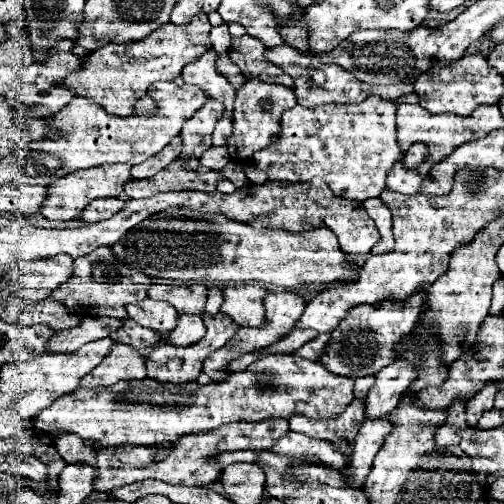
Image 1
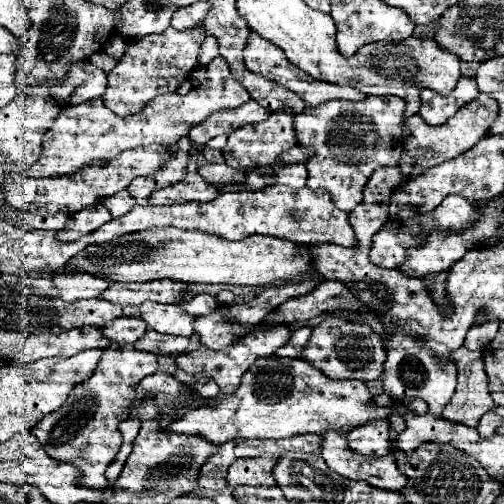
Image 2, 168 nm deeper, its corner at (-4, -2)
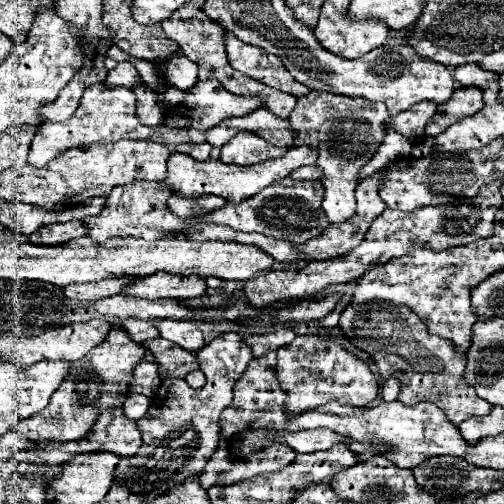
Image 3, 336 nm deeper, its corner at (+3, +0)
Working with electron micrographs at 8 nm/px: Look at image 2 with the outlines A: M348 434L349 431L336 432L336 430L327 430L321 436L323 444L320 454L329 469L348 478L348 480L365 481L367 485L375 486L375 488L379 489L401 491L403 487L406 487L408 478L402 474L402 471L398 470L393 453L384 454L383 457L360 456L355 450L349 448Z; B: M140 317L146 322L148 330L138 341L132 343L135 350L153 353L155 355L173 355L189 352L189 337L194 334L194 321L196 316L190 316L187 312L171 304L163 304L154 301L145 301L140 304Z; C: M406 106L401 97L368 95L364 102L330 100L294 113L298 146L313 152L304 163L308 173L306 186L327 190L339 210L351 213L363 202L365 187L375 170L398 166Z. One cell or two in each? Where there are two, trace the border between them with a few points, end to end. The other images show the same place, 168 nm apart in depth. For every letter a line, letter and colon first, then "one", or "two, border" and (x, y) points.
A: one
B: two, border (148, 329), (150, 328), (165, 334), (182, 335), (188, 338)
C: one

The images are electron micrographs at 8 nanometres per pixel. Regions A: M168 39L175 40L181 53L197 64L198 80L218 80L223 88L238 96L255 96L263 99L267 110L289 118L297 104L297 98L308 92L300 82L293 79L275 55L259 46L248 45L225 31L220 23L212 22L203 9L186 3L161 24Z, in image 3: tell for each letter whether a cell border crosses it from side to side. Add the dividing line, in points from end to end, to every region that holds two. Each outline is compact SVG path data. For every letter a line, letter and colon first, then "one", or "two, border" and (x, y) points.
A: two, border (224, 30), (223, 45), (227, 62), (232, 67), (268, 86), (291, 93), (296, 98)

